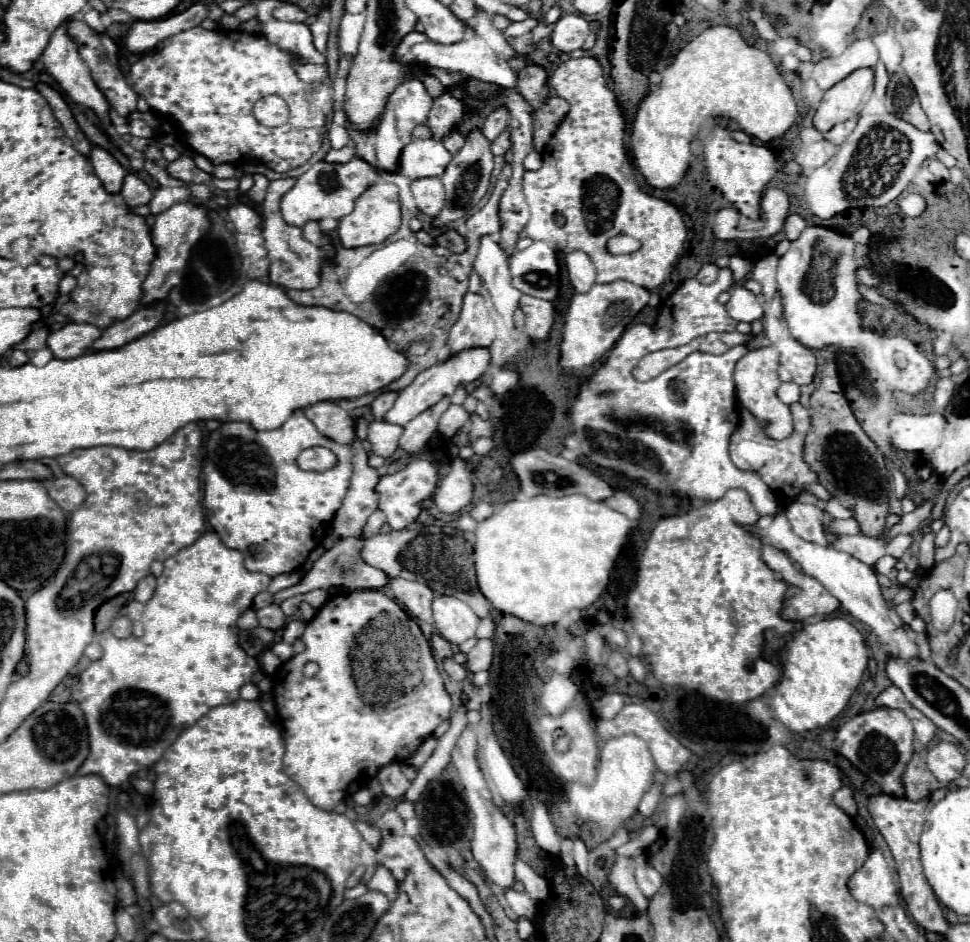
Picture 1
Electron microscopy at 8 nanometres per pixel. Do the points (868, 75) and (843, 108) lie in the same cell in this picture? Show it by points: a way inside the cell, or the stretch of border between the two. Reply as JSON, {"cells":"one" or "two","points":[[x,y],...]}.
{"cells":"one","points":[[859,93]]}

